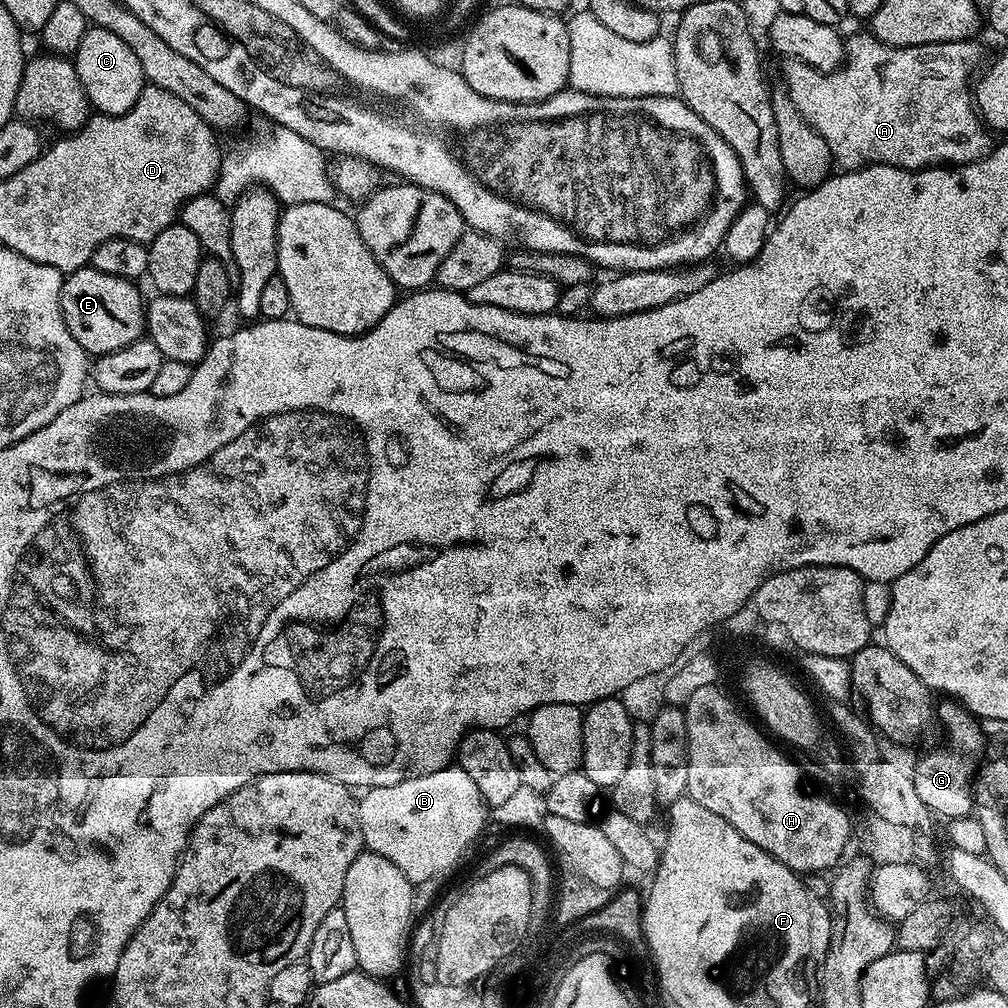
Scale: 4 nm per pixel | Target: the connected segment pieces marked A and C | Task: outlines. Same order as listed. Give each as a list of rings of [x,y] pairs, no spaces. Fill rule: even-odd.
[[[871,34],[849,35],[846,59],[839,70],[820,72],[800,60],[789,59],[785,63],[783,87],[798,106],[802,118],[826,138],[832,159],[837,165],[840,163],[841,169],[863,168],[865,164],[889,164],[899,168],[969,164],[988,155],[994,147],[994,140],[988,137],[989,129],[978,115],[970,91],[970,76],[968,80],[968,71],[979,56],[980,48],[972,40],[895,48]]]
[[[89,27],[74,53],[74,63],[88,95],[89,105],[97,113],[106,116],[126,114],[126,110],[138,102],[138,94],[146,87],[142,65],[138,58],[134,58],[134,50],[130,50],[130,46],[126,46],[118,34],[110,34],[110,30],[105,28]]]

